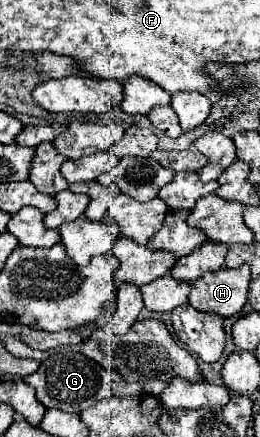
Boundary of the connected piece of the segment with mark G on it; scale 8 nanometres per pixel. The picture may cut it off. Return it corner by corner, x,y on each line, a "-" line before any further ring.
57,352
51,354
45,362
41,362
39,370
25,378
29,386
37,390
37,400
45,408
59,408
65,412
83,412
99,400
105,400
113,394
141,394
141,384
129,384
115,370
105,370
105,366
97,366
91,358
85,358
81,352

